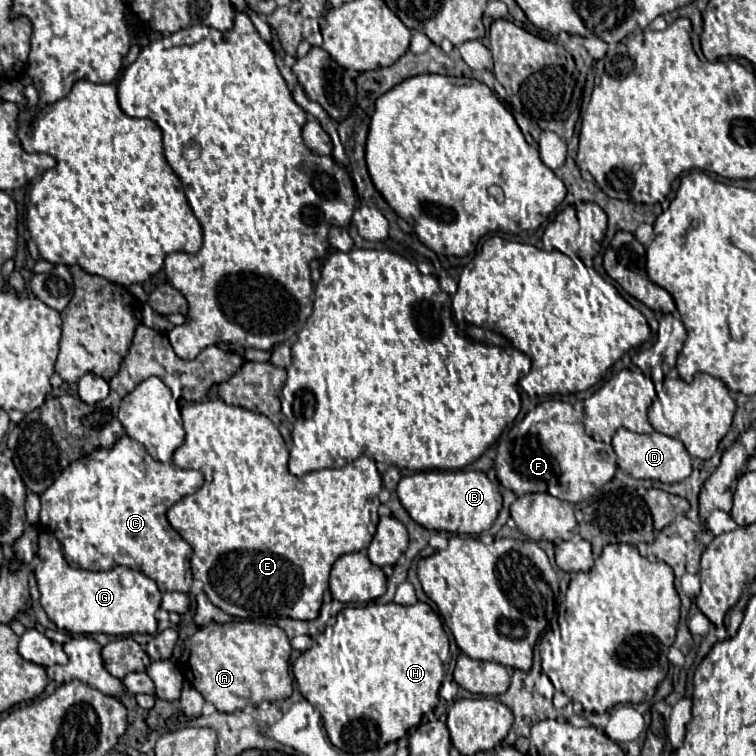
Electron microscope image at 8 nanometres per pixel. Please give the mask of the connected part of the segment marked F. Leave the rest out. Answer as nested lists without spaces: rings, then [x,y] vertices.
[[[547,400],[541,402],[535,410],[531,410],[521,424],[511,426],[511,430],[499,440],[497,444],[497,458],[495,458],[495,470],[499,482],[513,490],[517,496],[529,494],[529,492],[551,492],[559,500],[567,502],[583,502],[591,498],[603,484],[607,484],[615,472],[617,472],[617,456],[611,448],[611,444],[597,442],[583,430],[583,414],[577,412],[569,402],[561,400]]]

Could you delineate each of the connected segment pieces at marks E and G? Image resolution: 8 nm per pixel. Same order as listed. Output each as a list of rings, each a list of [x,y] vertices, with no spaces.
[[[207,400],[207,402],[197,402],[197,404],[189,404],[181,410],[183,416],[183,426],[185,426],[185,442],[175,450],[172,461],[175,466],[182,469],[193,468],[205,474],[205,484],[203,488],[199,488],[193,496],[185,496],[179,502],[175,502],[171,506],[171,510],[167,512],[167,518],[171,522],[171,526],[191,544],[193,548],[193,556],[191,556],[191,568],[193,568],[193,578],[201,580],[205,586],[205,594],[209,596],[209,600],[221,608],[223,612],[235,616],[235,618],[247,618],[247,620],[257,620],[261,622],[263,618],[295,618],[295,620],[315,620],[321,608],[321,598],[323,592],[329,588],[329,572],[333,562],[349,552],[361,552],[369,546],[369,542],[373,540],[379,516],[377,516],[377,508],[379,508],[379,492],[381,492],[381,476],[377,472],[375,460],[371,460],[369,456],[359,456],[359,460],[355,460],[355,464],[347,464],[343,468],[325,468],[325,470],[317,470],[317,472],[309,472],[303,478],[293,476],[287,470],[287,460],[289,460],[289,450],[285,440],[279,434],[279,428],[263,414],[255,414],[251,410],[245,408],[237,408],[237,406],[229,406],[223,400]]]
[[[41,532],[39,550],[35,556],[35,578],[41,594],[41,606],[47,612],[49,620],[71,634],[109,634],[109,636],[127,636],[127,634],[155,634],[157,620],[155,612],[161,604],[161,592],[157,584],[135,570],[135,584],[125,588],[119,582],[123,568],[117,566],[109,572],[87,572],[71,568],[55,536]]]

